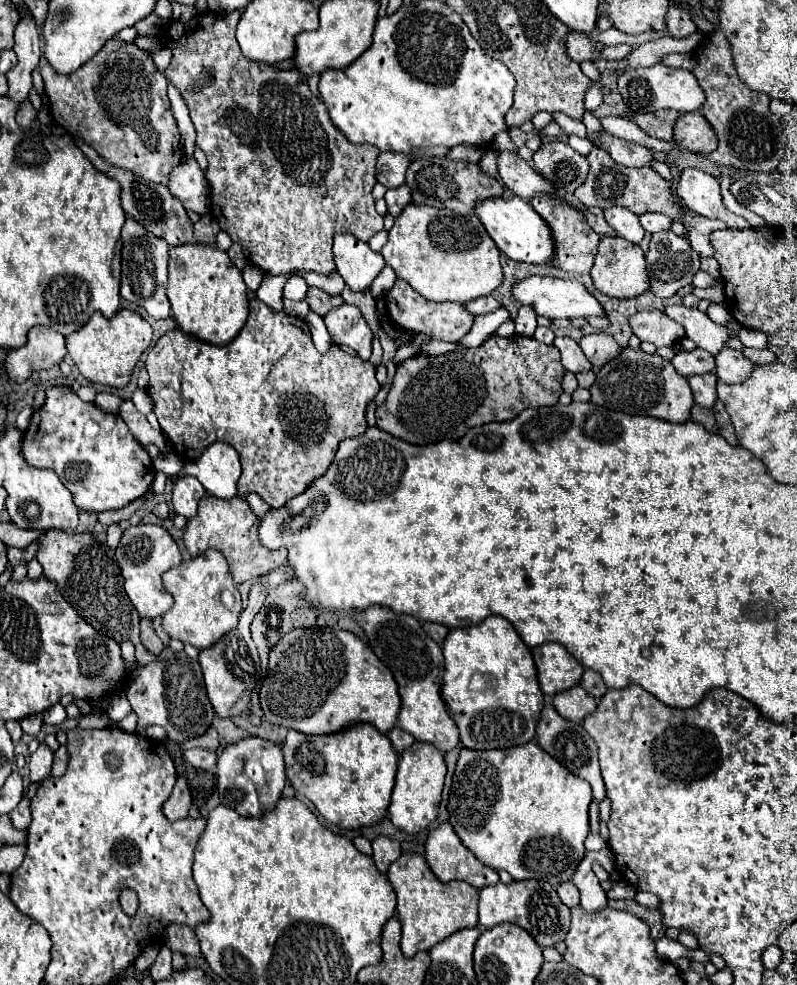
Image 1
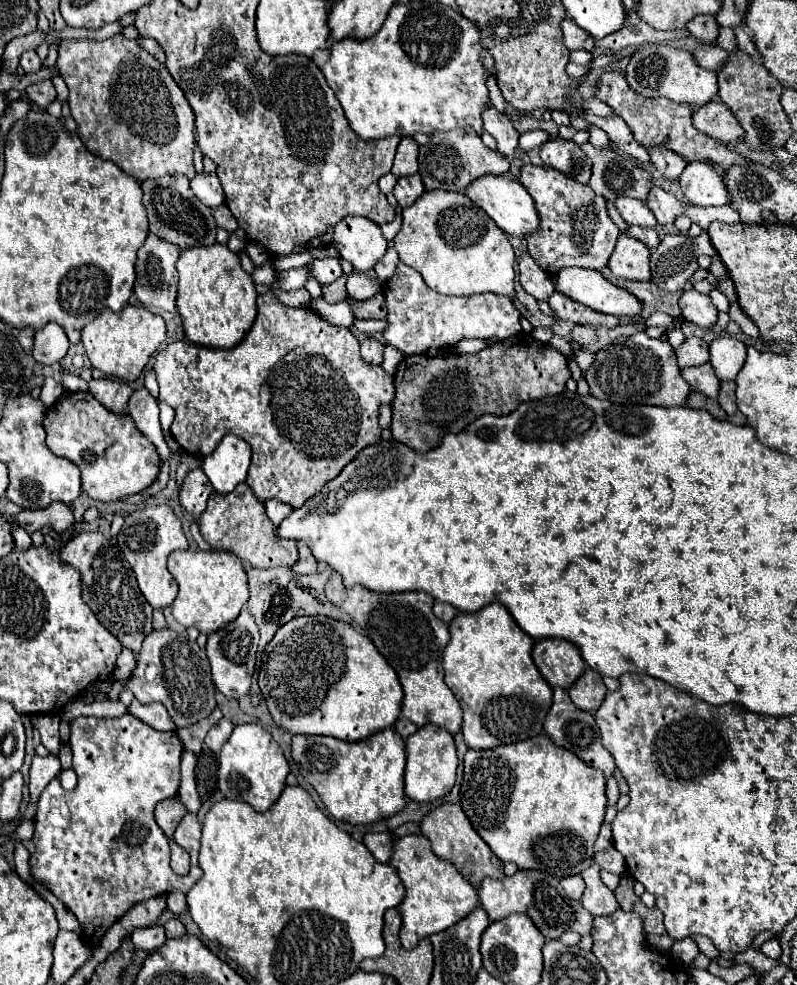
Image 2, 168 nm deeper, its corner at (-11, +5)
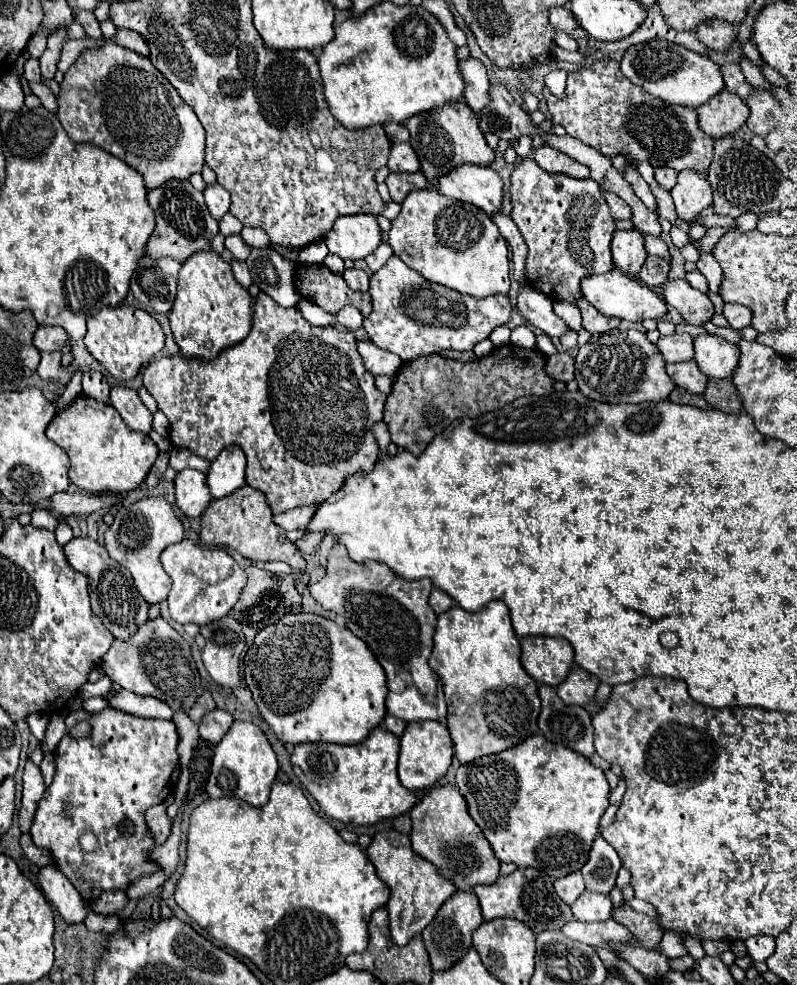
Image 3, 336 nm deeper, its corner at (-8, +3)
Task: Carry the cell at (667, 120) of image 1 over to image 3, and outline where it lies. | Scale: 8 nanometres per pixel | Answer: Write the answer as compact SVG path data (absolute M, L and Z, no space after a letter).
M601 59L591 63L591 67L581 67L567 77L567 89L565 97L555 97L547 87L543 87L543 97L547 101L547 109L551 113L553 123L563 125L567 135L573 139L579 139L599 153L607 157L625 155L639 163L651 163L653 167L671 167L677 171L693 169L697 173L705 173L713 159L713 139L703 133L697 125L697 111L691 107L681 105L669 105L657 97L651 97L645 93L639 85L633 85L627 81L627 77L621 75L619 61L615 59Z

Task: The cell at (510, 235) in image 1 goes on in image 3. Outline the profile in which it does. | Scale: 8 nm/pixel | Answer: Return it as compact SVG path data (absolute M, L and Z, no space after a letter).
M461 165L433 181L441 195L457 201L477 205L487 215L501 209L503 181L491 167Z

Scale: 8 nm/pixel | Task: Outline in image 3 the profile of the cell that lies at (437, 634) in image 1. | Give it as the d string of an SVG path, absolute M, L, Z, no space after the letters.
M433 589L433 591L431 591L431 597L429 597L429 605L431 605L431 609L439 615L439 613L445 613L447 609L453 607L453 599L451 599L445 591Z

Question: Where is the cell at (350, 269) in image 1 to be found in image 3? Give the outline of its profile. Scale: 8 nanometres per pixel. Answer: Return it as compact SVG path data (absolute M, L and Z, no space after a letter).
M349 215L339 217L333 223L333 229L325 235L329 253L339 255L341 259L365 259L381 243L381 229L375 215Z

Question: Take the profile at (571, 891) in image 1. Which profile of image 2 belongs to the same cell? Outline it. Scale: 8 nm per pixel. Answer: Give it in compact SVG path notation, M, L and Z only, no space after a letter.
M580 875L566 877L566 879L562 879L560 883L562 883L562 887L564 887L564 891L566 891L568 897L572 897L572 899L576 899L576 901L582 897L582 893L584 893L584 879L582 879Z

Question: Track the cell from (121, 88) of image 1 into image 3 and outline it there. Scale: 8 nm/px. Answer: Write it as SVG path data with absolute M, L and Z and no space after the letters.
M105 43L99 49L83 51L69 67L61 81L57 99L57 119L75 143L97 145L111 155L119 157L145 179L147 189L155 189L169 179L189 179L193 173L201 173L205 165L205 131L195 111L179 97L175 87L155 69L149 57Z

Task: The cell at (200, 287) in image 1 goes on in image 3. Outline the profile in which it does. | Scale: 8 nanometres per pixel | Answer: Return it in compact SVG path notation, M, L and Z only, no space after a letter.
M215 251L195 253L183 263L169 323L173 339L185 357L209 361L223 349L237 345L251 331L251 315L253 309L249 291L233 279L231 265L225 263Z

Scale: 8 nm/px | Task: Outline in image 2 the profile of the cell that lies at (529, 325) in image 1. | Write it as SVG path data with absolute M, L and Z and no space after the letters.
M524 253L520 259L520 283L538 301L546 301L554 293L554 285L548 273L540 271L540 267L528 253Z

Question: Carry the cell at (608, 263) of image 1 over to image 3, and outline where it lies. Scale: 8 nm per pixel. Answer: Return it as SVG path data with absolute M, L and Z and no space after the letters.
M637 229L627 231L615 231L611 241L613 251L613 263L615 267L625 275L637 275L645 263L647 251L645 251L645 239Z

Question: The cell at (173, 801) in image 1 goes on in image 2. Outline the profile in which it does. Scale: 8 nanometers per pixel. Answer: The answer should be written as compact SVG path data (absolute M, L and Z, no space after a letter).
M170 797L164 799L156 805L156 823L160 825L160 829L164 829L164 833L168 837L172 837L176 825L180 823L180 819L186 815L186 807L180 801L180 797Z

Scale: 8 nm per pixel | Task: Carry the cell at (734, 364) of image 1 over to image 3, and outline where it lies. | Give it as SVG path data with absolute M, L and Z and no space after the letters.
M703 333L693 339L695 361L709 379L731 379L739 363L739 347L723 337Z

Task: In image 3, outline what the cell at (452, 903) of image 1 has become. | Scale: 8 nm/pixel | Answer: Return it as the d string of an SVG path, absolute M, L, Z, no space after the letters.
M381 831L371 839L371 845L367 847L367 857L375 865L375 871L379 879L389 887L391 897L385 905L389 913L389 931L391 931L391 941L399 947L407 945L407 941L413 935L419 935L435 917L437 909L443 905L445 899L453 895L455 885L447 881L439 869L413 853L411 849L411 839L409 835L403 835L399 831Z

